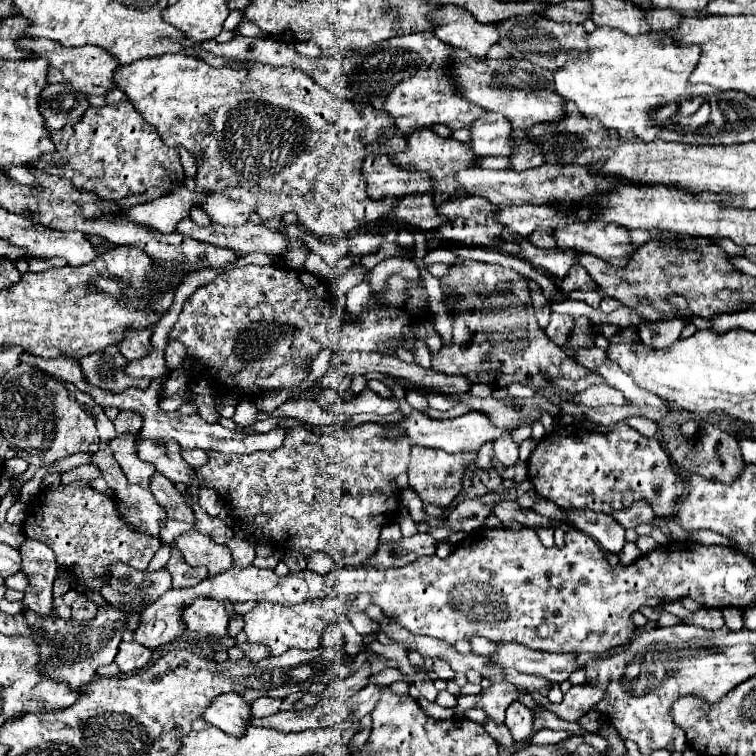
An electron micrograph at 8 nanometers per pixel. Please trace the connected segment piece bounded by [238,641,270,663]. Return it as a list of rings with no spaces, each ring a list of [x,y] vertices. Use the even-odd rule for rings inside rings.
[[[246,641],[246,643],[238,643],[238,647],[240,647],[240,649],[244,649],[246,659],[250,659],[250,661],[254,661],[254,663],[270,655],[268,647],[266,647],[266,645],[262,645],[262,643],[250,643],[250,641]]]

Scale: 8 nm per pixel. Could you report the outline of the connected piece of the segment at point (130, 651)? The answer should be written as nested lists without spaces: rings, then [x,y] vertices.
[[[120,643],[120,651],[114,657],[114,663],[120,667],[122,673],[132,673],[136,669],[142,669],[152,657],[152,651],[138,645],[138,643]]]

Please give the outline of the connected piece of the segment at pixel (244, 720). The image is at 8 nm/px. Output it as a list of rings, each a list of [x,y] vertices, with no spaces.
[[[226,693],[214,699],[214,703],[204,711],[202,719],[230,735],[242,735],[252,719],[252,705],[238,693]]]

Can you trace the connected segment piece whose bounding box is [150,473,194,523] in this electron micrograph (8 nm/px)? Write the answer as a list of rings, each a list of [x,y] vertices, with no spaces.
[[[154,473],[150,479],[152,479],[150,481],[150,491],[158,499],[158,503],[162,503],[168,517],[178,519],[178,521],[186,521],[186,523],[194,523],[192,507],[184,501],[182,493],[174,487],[174,483],[160,473]]]

